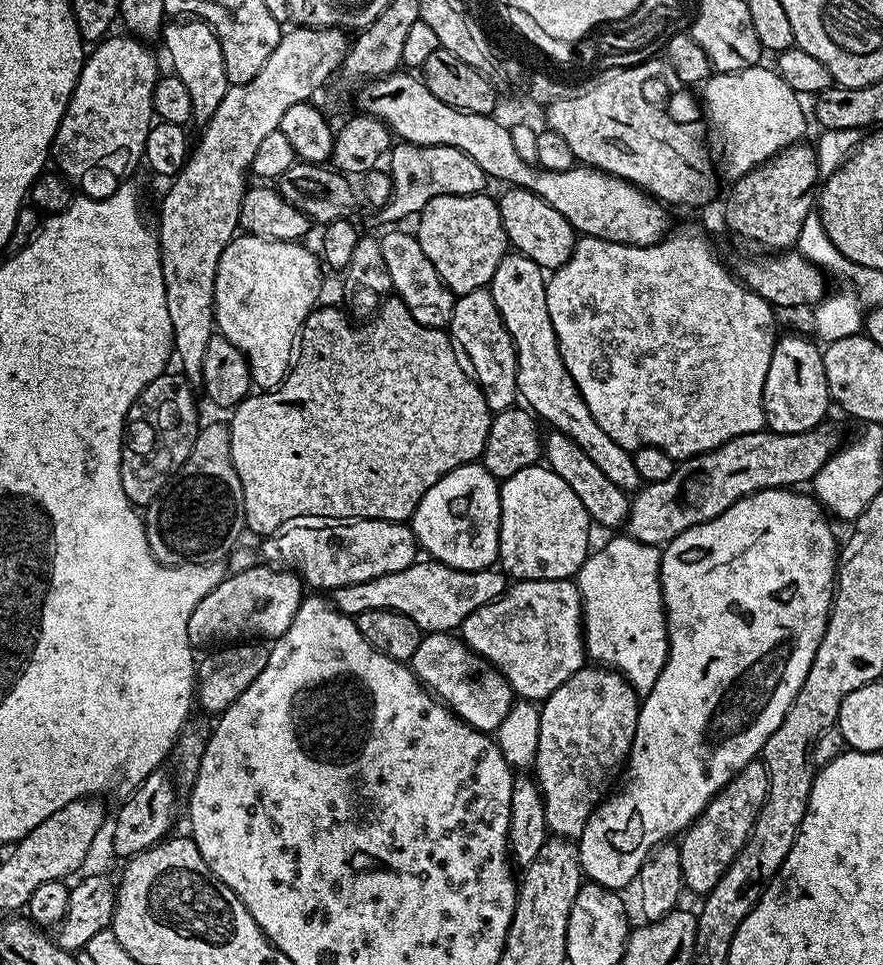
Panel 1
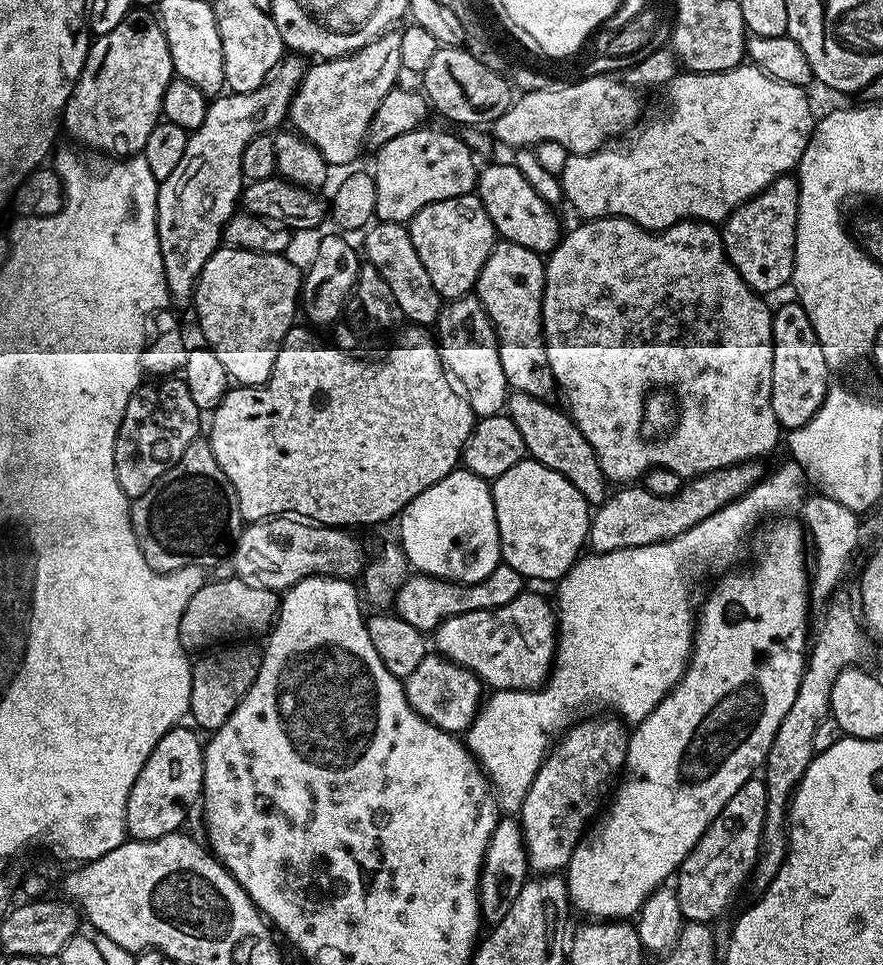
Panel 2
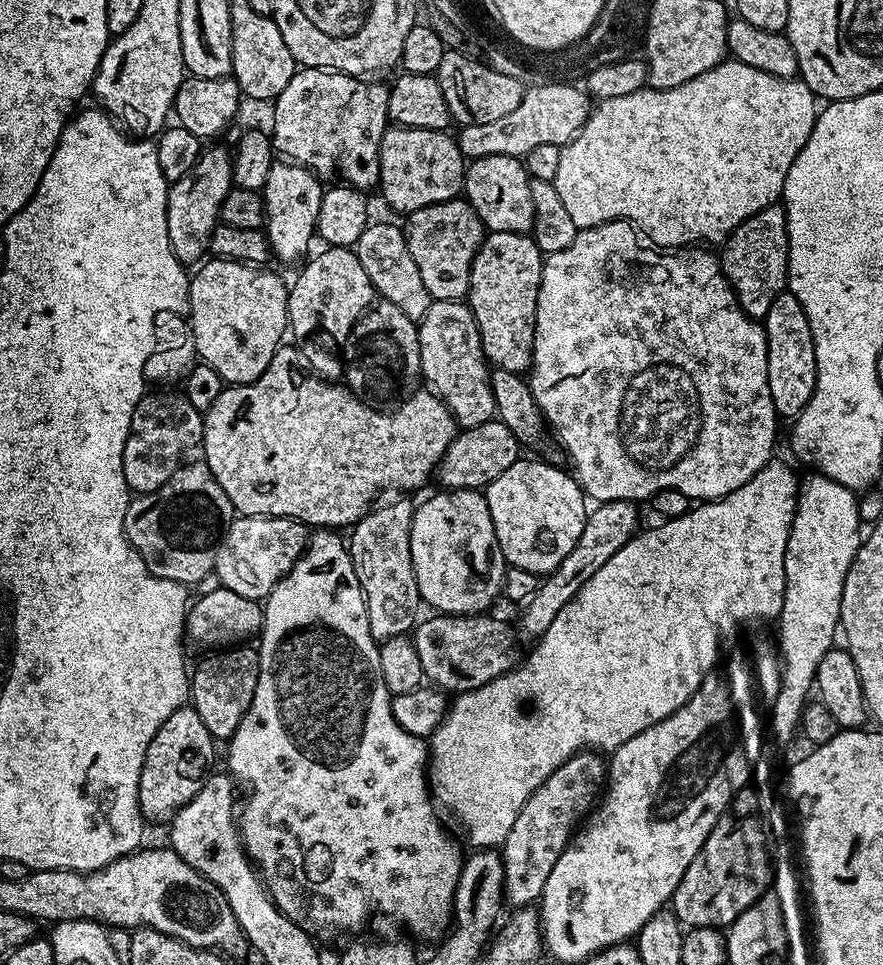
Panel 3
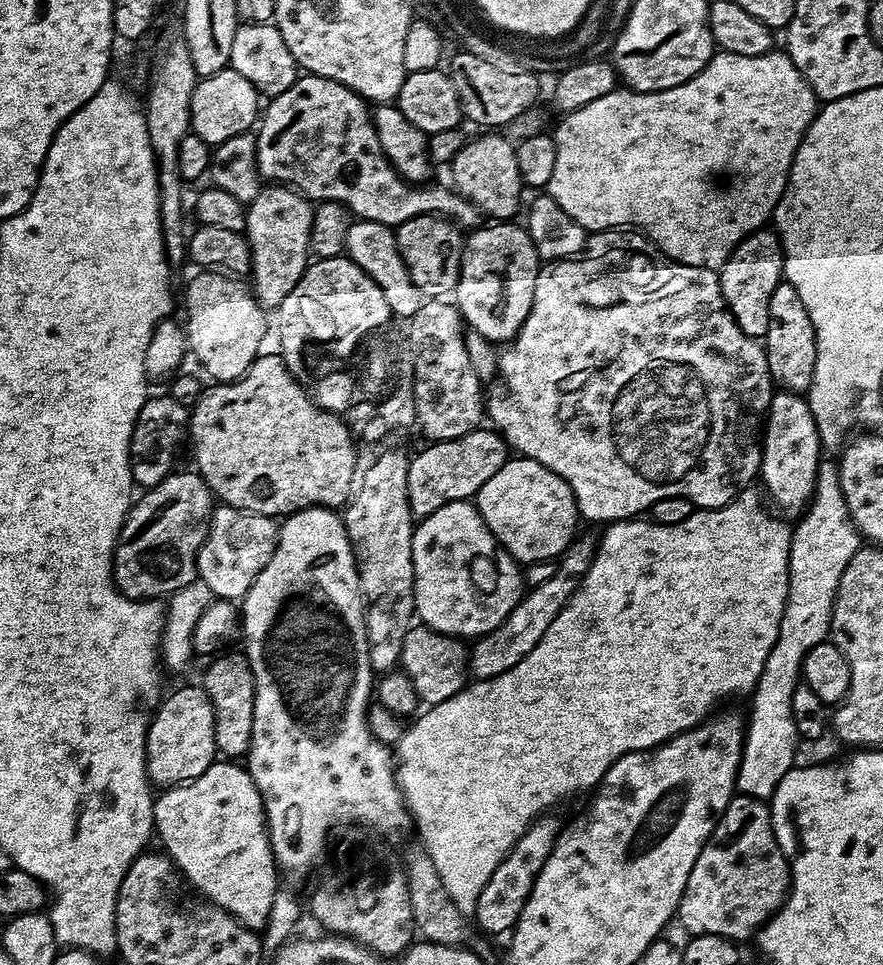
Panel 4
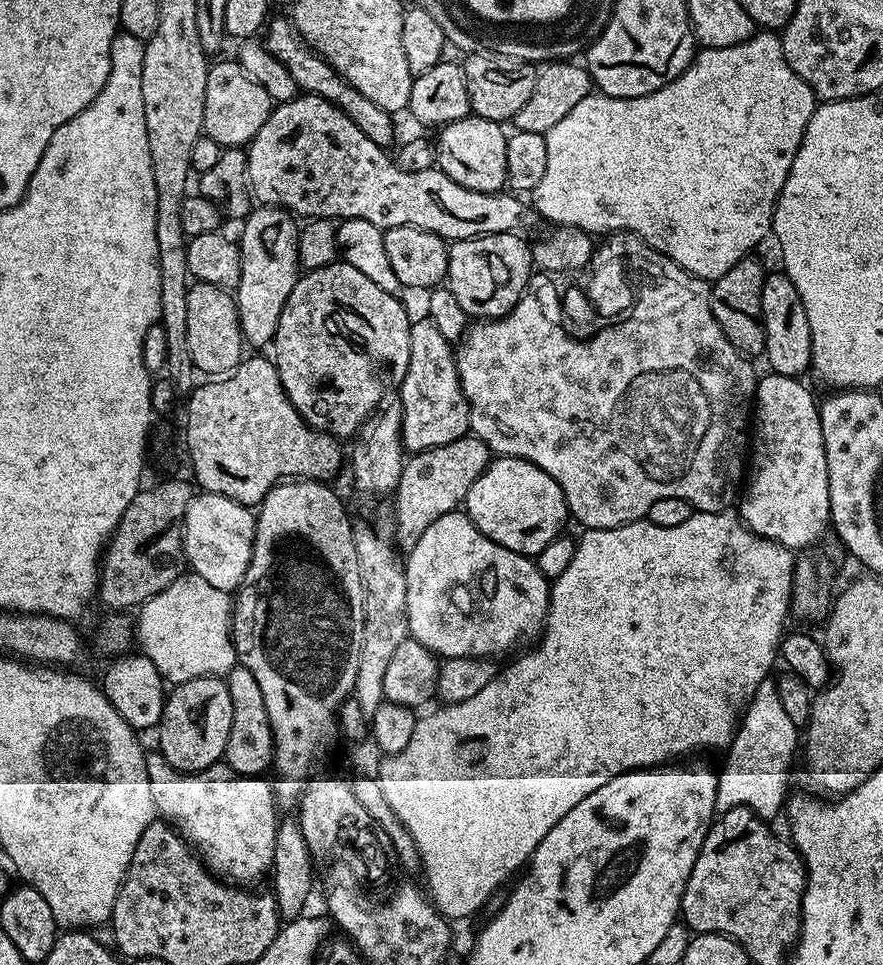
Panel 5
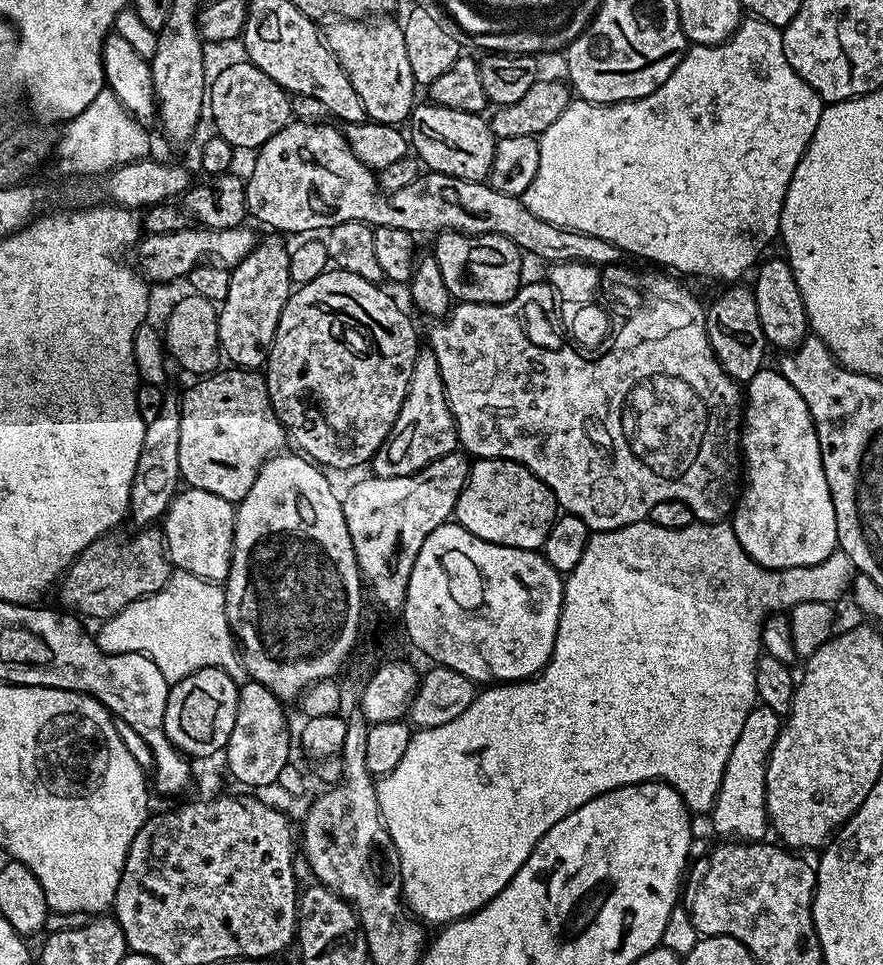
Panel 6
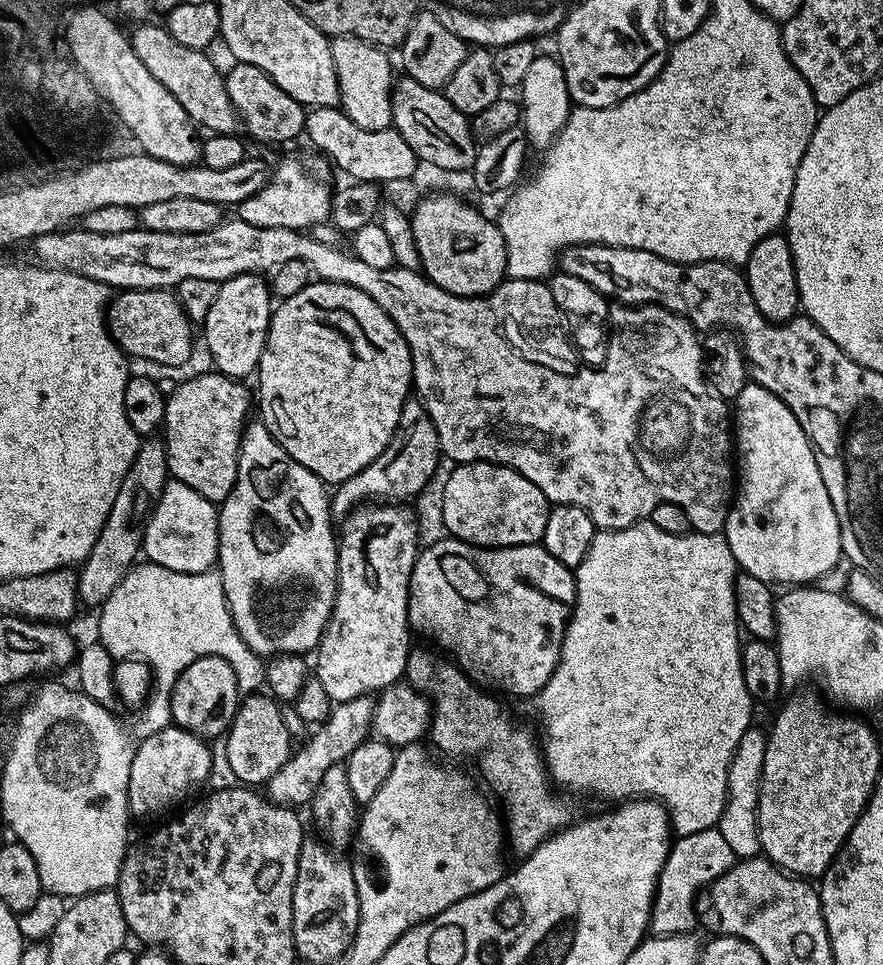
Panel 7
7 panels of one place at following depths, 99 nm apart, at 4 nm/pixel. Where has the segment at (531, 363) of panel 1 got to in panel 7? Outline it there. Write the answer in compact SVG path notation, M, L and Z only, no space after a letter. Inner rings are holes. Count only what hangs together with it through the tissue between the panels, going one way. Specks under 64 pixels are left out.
M428 196L416 209L411 209L410 219L414 230L414 242L418 242L420 268L423 275L455 296L486 296L505 279L508 263L506 246L495 219L487 220L476 208L463 204L456 196Z

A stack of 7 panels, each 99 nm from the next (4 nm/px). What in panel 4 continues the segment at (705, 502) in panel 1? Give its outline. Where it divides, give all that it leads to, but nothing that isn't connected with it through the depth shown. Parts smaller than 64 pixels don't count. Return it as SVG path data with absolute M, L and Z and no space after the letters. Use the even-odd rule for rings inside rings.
M582 536L573 539L568 546L568 551L559 557L556 573L552 578L547 579L542 585L529 587L521 596L518 606L510 610L502 626L479 637L473 643L476 645L471 645L468 671L476 680L489 680L498 674L506 674L506 670L518 666L518 662L522 662L522 658L526 658L526 654L530 654L530 650L534 650L538 642L542 642L542 634L546 634L550 622L554 622L554 618L558 618L561 610L568 605L568 599L579 586L580 579L584 577L586 570L590 570L592 560L596 556L597 537Z

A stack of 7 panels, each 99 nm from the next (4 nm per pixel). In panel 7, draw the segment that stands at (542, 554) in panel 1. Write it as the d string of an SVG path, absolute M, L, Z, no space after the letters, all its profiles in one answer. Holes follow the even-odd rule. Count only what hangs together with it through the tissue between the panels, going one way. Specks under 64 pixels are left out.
M476 460L473 464L456 464L444 484L444 497L440 500L440 516L449 537L464 540L477 548L513 548L523 544L540 544L544 539L550 505L546 494L522 474L502 464Z

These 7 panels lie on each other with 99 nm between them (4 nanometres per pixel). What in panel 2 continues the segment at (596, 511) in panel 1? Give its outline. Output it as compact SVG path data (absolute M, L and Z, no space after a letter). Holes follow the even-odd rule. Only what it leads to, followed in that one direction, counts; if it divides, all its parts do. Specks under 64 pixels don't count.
M509 391L506 415L518 426L518 434L522 434L525 453L531 459L542 462L550 470L562 474L589 506L599 506L610 495L610 481L604 477L602 466L582 430L572 421L563 407L555 408L541 396L531 396L525 392Z

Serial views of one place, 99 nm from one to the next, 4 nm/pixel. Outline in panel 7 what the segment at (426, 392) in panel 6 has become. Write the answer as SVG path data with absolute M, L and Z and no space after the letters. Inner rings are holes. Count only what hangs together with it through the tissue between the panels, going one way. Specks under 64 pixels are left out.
M408 399L402 406L396 433L392 435L392 441L388 443L386 450L382 450L382 454L378 454L378 458L374 458L374 462L370 462L370 466L366 466L358 474L354 474L354 478L342 481L331 493L330 507L333 517L347 517L353 508L363 505L365 502L408 502L411 496L418 495L431 482L440 460L442 461L442 453L438 442L438 430L434 430L434 422L426 414L424 405L420 403L419 399Z

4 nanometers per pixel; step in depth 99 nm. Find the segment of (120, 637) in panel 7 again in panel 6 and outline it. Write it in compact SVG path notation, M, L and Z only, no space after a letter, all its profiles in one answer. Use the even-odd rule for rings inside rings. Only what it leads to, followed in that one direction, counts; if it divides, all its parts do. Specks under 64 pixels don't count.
M177 569L173 571L162 590L124 607L116 616L103 621L95 635L96 644L104 653L142 653L155 663L169 684L181 681L189 674L204 668L220 668L230 674L237 684L245 683L248 675L240 663L238 649L228 624L225 612L225 594L223 587L215 581L198 578L189 572Z

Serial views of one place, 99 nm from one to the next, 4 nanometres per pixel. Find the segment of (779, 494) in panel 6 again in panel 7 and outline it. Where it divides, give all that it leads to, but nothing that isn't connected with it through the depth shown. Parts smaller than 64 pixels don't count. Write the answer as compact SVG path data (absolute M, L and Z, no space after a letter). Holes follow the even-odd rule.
M751 382L734 402L734 456L738 461L738 487L722 535L730 546L730 554L734 554L737 569L749 572L770 586L808 586L819 581L842 559L834 502L830 502L830 494L826 494L816 452L802 426L798 426L798 418L794 418L790 406L770 390Z

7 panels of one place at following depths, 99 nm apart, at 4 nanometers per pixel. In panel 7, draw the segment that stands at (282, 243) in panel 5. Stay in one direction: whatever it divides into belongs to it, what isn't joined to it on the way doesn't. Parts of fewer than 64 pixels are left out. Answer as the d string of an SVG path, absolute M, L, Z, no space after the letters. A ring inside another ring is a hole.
M247 272L241 276L235 276L229 280L223 281L218 290L218 298L214 298L214 306L206 314L202 321L204 328L204 344L208 347L208 352L212 355L215 371L221 372L224 376L233 378L248 378L248 376L257 371L260 366L260 355L266 346L268 337L268 323L272 320L274 311L274 296L270 291L270 284L263 275L255 272Z

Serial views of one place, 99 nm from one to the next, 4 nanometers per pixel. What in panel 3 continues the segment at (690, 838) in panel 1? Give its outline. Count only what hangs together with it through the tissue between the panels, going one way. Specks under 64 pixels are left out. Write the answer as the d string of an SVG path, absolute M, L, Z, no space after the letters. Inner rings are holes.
M749 786L733 796L728 811L710 830L694 862L686 866L686 874L682 874L682 882L678 882L670 901L670 911L685 929L727 929L771 888L774 852L772 856L768 849L770 820L760 809L759 791L759 787Z

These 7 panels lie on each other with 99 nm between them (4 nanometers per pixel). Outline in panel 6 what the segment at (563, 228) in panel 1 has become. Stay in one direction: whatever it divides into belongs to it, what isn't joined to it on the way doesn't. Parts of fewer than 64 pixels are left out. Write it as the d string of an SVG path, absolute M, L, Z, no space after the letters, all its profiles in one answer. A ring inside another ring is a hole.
M420 102L413 107L411 124L410 148L425 169L463 180L487 181L497 138L492 133L491 123L481 113Z

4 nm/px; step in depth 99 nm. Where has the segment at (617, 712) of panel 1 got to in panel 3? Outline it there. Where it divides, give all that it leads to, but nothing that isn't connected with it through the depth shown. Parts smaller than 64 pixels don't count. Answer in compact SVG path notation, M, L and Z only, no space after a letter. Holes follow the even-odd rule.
M595 751L573 755L527 800L519 811L501 849L505 903L512 908L529 907L543 896L546 881L571 843L580 821L593 809L607 779L607 763Z

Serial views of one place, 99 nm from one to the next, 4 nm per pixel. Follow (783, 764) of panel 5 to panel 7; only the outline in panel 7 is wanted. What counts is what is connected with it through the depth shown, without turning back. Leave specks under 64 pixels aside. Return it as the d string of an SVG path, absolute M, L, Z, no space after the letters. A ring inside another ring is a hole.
M750 726L746 730L746 734L742 734L742 738L730 758L728 797L718 825L737 858L761 855L760 839L758 838L758 790L762 782L762 762L766 762L768 738L763 727L761 729L756 727Z

